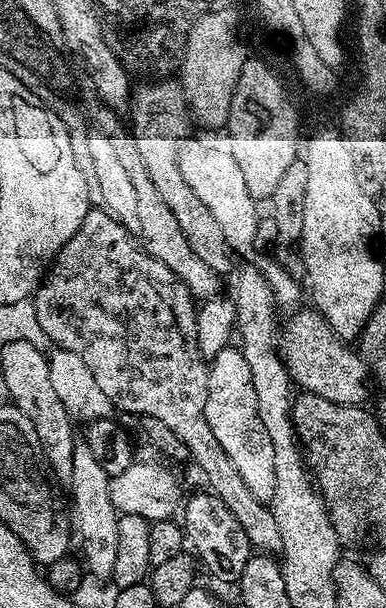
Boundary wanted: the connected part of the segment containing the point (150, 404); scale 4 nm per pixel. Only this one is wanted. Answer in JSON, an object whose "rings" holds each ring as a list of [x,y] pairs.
{"rings":[[[100,207],[90,208],[89,213],[79,223],[79,231],[67,239],[64,247],[57,252],[52,265],[44,274],[31,297],[35,307],[35,315],[39,315],[39,327],[45,332],[46,338],[59,349],[75,351],[83,363],[87,363],[91,375],[95,375],[95,383],[103,390],[103,395],[111,399],[114,410],[125,413],[137,413],[138,418],[150,417],[159,419],[179,439],[183,439],[183,447],[187,447],[189,461],[201,468],[205,476],[208,492],[214,493],[231,515],[235,515],[239,527],[247,531],[247,539],[254,550],[265,555],[280,554],[283,539],[279,536],[279,523],[275,523],[275,515],[268,504],[262,503],[251,495],[247,483],[239,471],[235,471],[231,459],[227,459],[227,451],[223,451],[219,439],[211,432],[207,424],[207,379],[209,366],[207,359],[199,351],[197,342],[197,311],[195,299],[183,282],[173,276],[173,272],[159,259],[147,255],[133,236],[120,223],[111,219],[111,215]]]}

